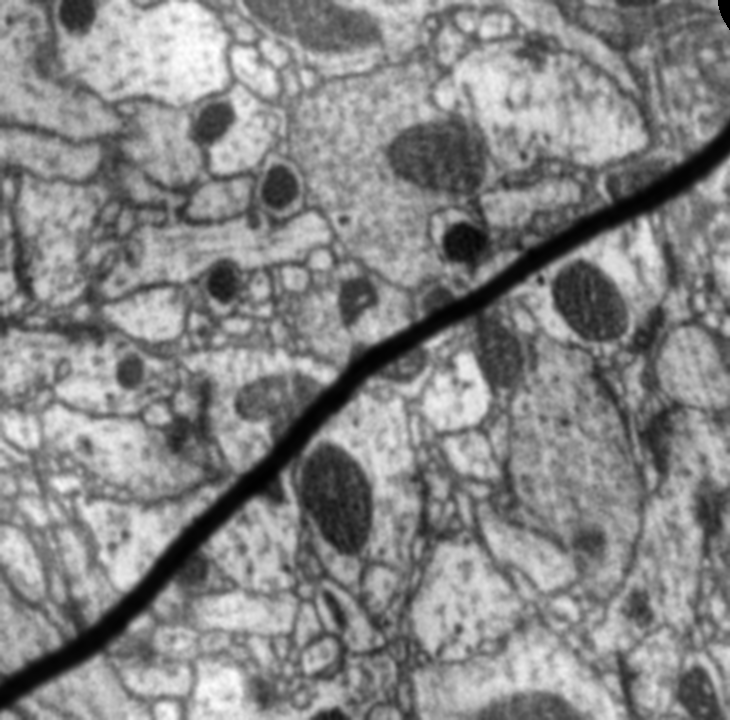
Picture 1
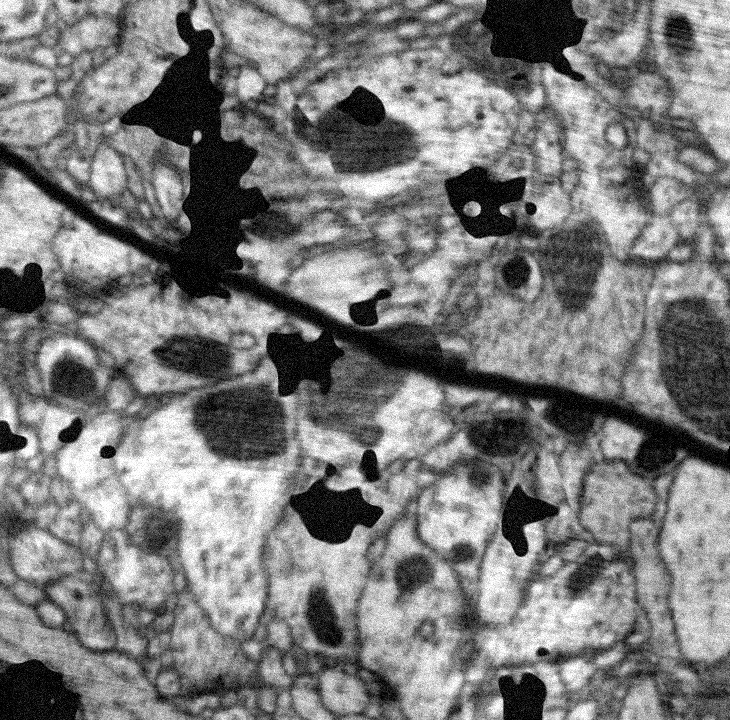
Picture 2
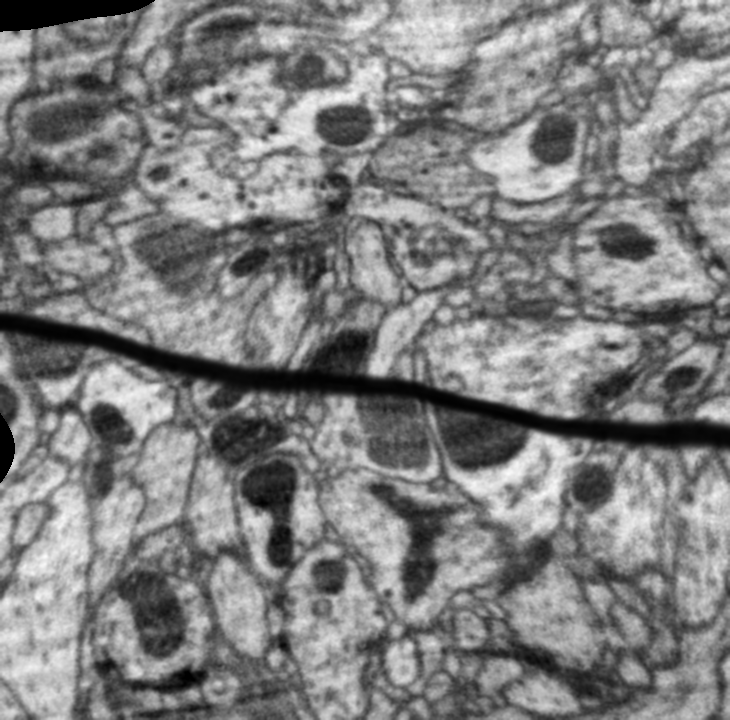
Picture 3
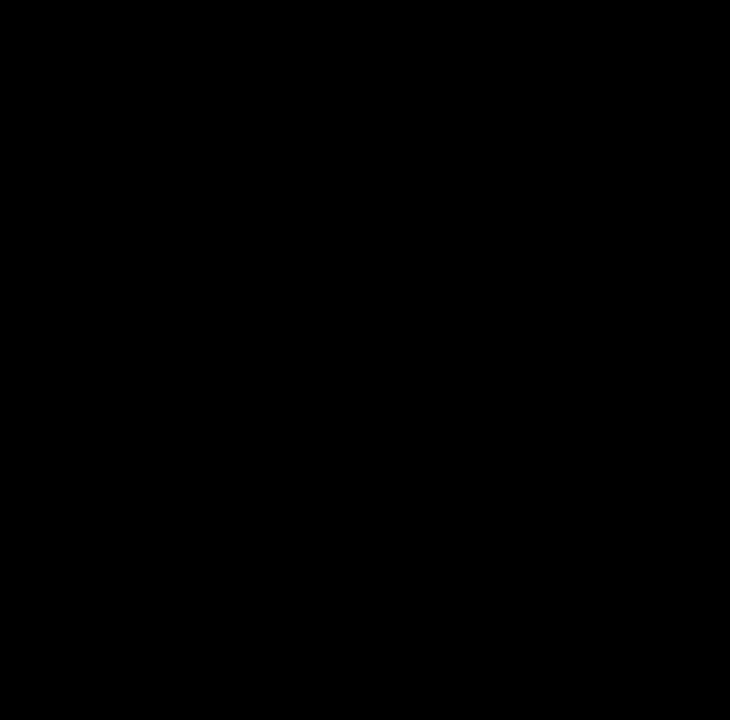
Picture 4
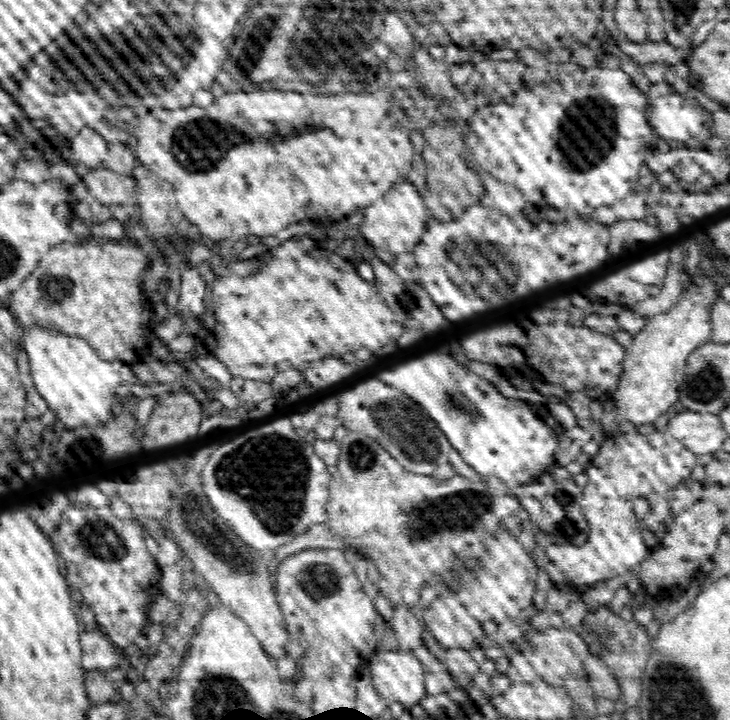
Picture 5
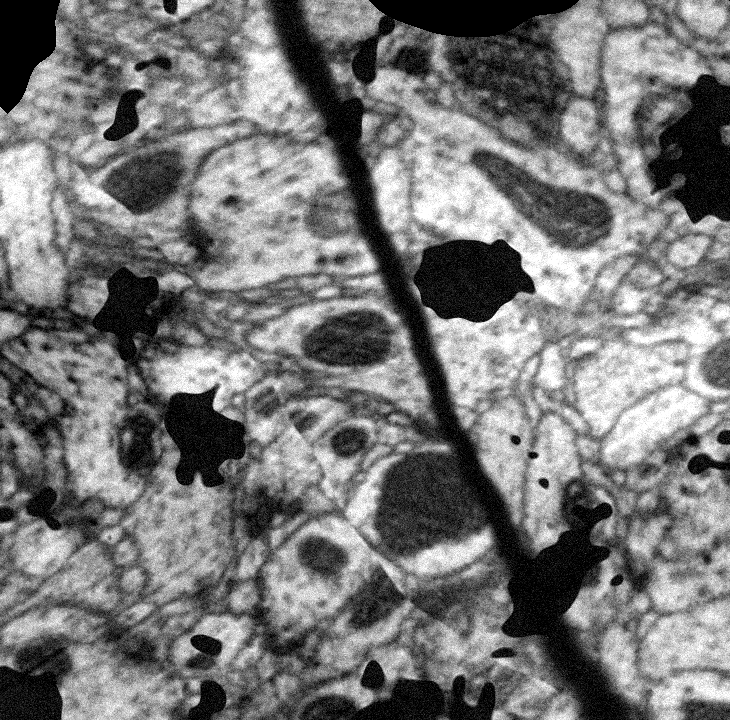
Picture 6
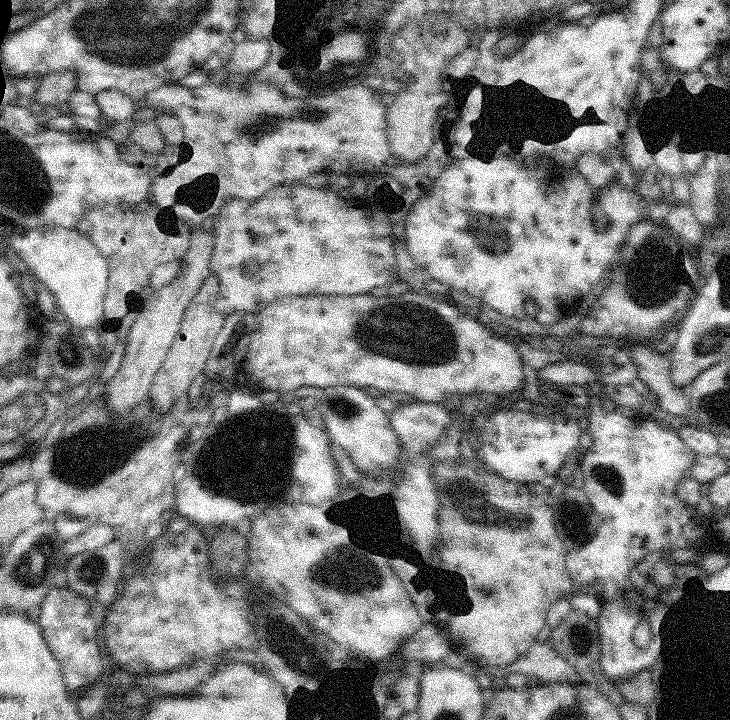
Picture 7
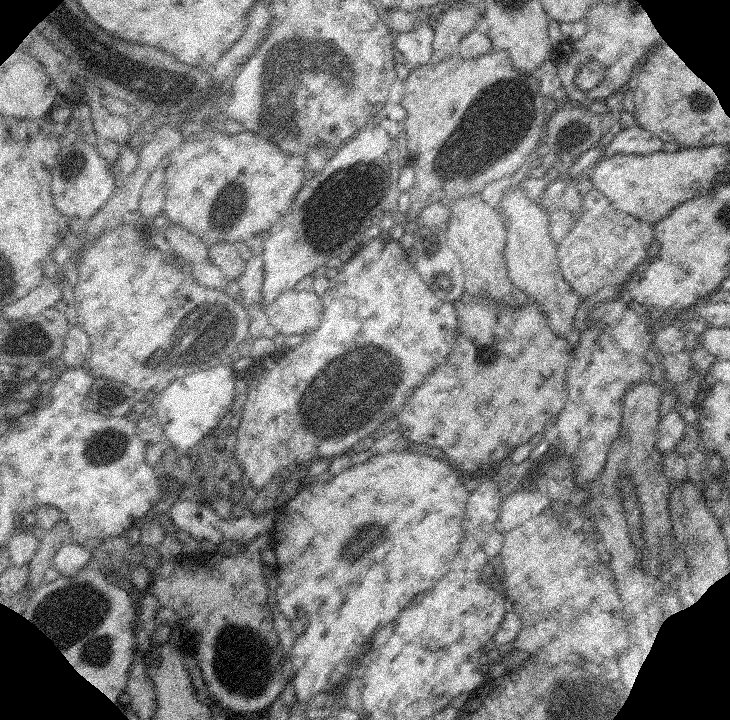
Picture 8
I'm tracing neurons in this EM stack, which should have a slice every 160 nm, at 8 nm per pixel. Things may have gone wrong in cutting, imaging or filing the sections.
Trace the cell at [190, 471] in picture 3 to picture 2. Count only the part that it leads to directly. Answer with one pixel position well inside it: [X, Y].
[611, 498]

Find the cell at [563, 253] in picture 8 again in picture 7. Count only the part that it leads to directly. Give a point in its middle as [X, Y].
[135, 244]

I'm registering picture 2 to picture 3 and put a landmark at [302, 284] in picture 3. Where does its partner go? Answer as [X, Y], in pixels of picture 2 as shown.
[477, 298]

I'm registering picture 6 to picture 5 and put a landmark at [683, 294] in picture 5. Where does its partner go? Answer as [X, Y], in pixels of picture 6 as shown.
[35, 202]

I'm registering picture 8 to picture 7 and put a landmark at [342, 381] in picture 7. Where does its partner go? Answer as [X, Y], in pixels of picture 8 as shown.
[323, 316]

